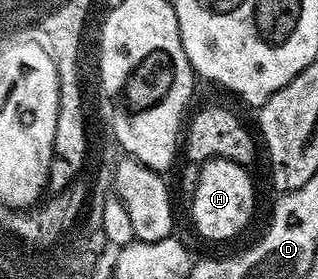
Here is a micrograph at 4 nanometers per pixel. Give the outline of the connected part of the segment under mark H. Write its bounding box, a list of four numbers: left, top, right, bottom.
[191,159,255,239]

